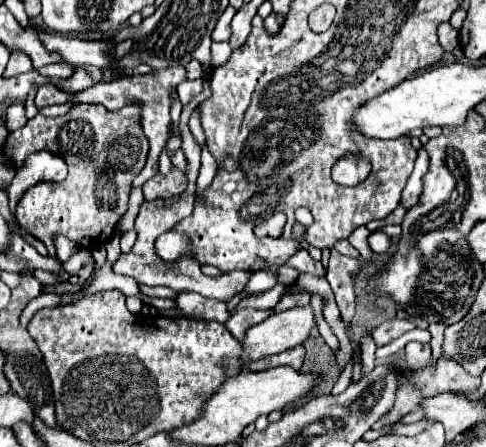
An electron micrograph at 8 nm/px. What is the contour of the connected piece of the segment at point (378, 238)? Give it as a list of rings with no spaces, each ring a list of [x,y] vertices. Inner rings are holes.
[[[374,232],[374,234],[370,234],[368,242],[370,242],[372,250],[374,250],[374,252],[378,252],[378,254],[388,252],[388,250],[390,250],[390,246],[392,246],[392,238],[390,238],[388,234],[384,234],[384,232]]]

